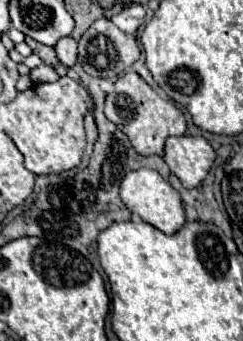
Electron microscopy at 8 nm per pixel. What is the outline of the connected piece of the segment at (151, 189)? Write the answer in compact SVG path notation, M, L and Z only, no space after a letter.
M139 168L127 172L119 184L119 196L131 212L139 214L143 222L159 228L165 234L175 234L185 224L185 212L183 212L183 202L179 198L179 192L171 188L155 170Z

